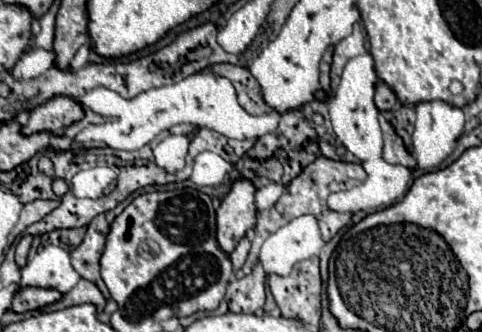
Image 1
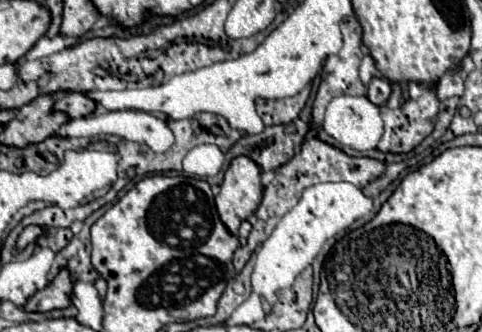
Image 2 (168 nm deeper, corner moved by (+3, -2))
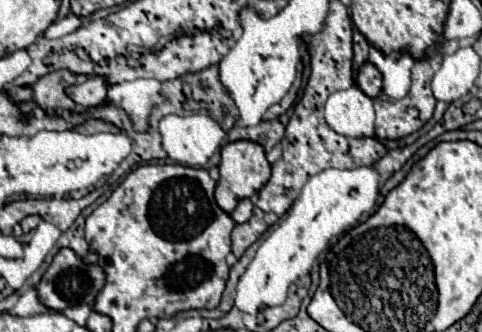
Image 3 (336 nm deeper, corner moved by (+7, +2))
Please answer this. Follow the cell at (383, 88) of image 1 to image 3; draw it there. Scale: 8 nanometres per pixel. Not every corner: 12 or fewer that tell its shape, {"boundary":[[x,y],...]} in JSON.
{"boundary":[[371,62],[357,72],[357,86],[371,98],[381,92],[383,78]]}

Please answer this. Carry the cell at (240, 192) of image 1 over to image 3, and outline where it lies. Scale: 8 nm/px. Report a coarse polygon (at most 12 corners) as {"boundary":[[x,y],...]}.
{"boundary":[[261,144],[221,148],[215,200],[233,212],[271,176]]}

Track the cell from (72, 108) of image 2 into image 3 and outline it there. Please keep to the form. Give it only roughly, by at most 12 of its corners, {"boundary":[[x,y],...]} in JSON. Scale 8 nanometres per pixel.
{"boundary":[[93,76],[69,86],[67,96],[85,108],[105,102],[109,84]]}

